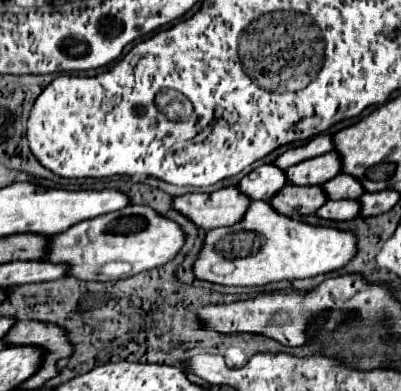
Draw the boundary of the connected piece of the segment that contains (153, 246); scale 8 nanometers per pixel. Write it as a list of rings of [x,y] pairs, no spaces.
[[[128,205],[120,211],[76,223],[72,229],[54,235],[52,253],[48,253],[46,259],[72,261],[72,277],[92,281],[98,277],[96,275],[98,269],[110,261],[132,263],[130,275],[154,267],[162,267],[178,255],[184,243],[186,243],[186,235],[176,221],[156,213],[148,205]]]

